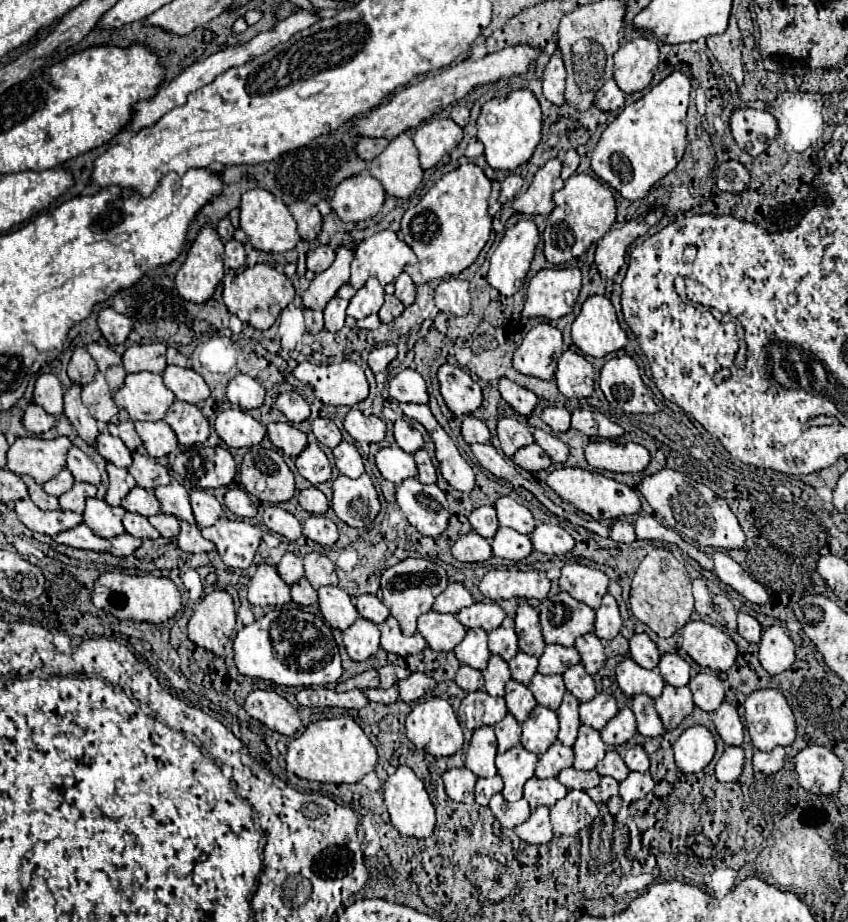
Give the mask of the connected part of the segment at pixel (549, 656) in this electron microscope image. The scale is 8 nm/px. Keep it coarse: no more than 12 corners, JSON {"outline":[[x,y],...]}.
{"outline":[[548,644],[540,656],[540,674],[564,674],[580,662],[572,646]]}

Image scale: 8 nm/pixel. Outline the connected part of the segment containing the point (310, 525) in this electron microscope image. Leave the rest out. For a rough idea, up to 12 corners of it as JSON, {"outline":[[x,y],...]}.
{"outline":[[312,514],[304,536],[320,546],[338,540],[338,528],[328,516]]}

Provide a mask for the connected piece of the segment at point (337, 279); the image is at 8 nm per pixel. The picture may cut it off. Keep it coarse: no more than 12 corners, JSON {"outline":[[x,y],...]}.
{"outline":[[354,242],[336,250],[334,264],[316,274],[302,304],[324,310],[350,280]]}

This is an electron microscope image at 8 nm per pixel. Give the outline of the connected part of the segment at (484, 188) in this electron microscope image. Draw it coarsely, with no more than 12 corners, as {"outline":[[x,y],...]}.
{"outline":[[474,162],[404,212],[416,284],[458,276],[492,232]]}

